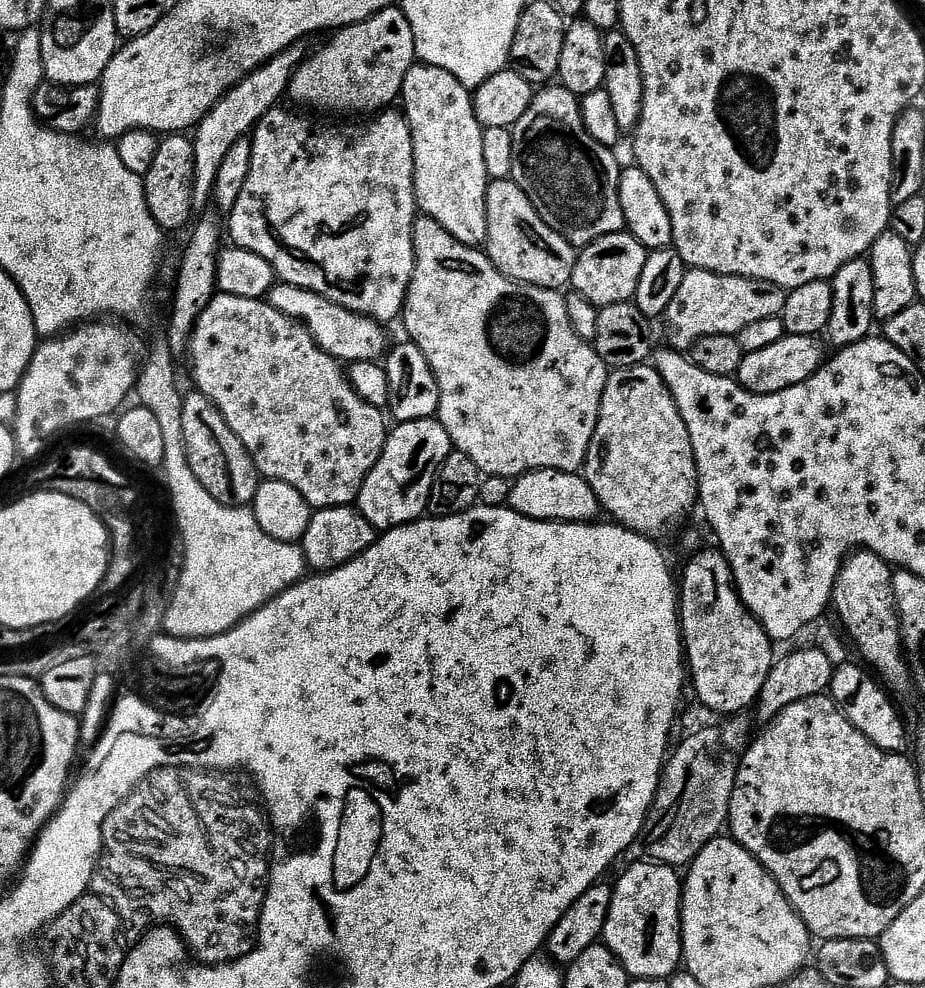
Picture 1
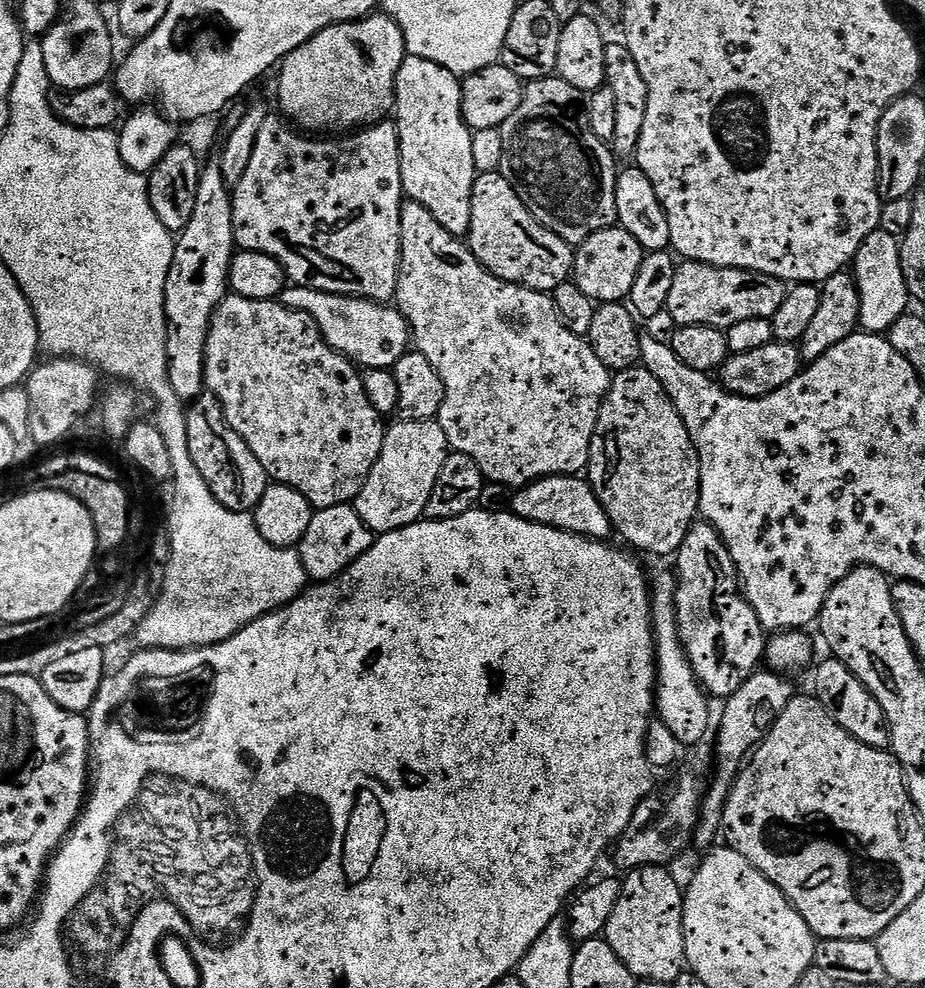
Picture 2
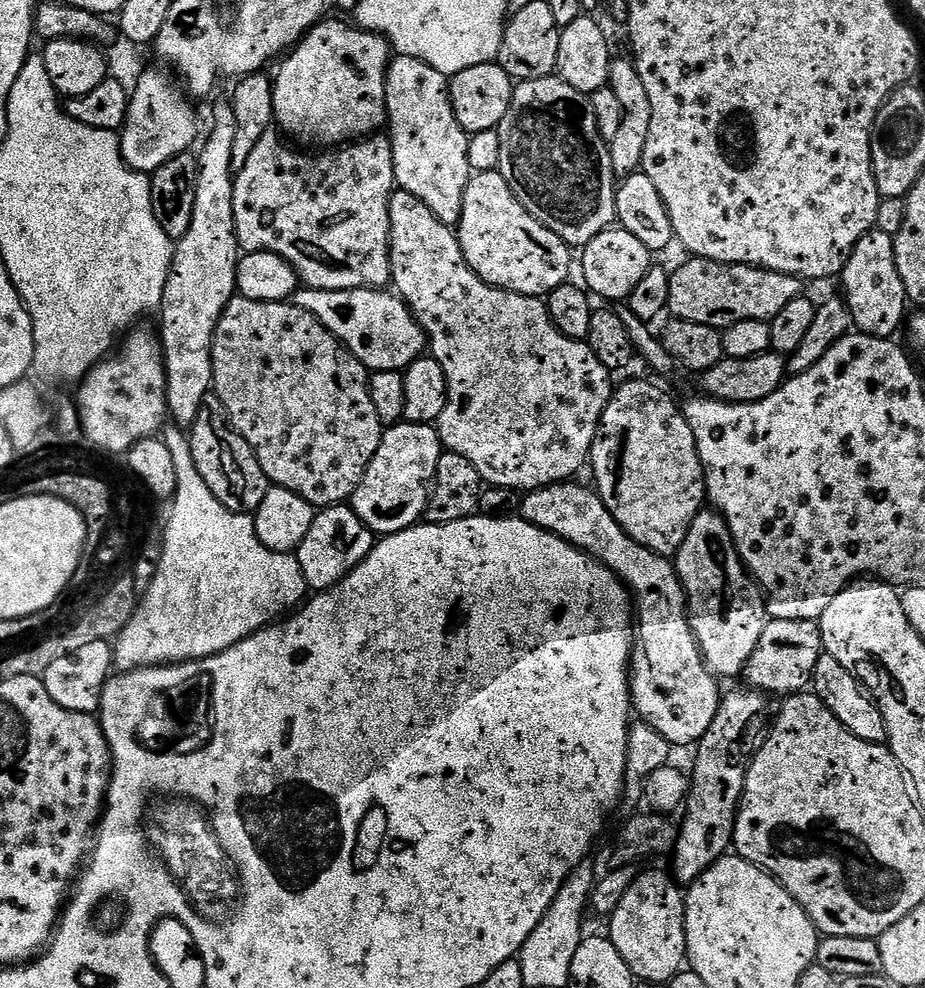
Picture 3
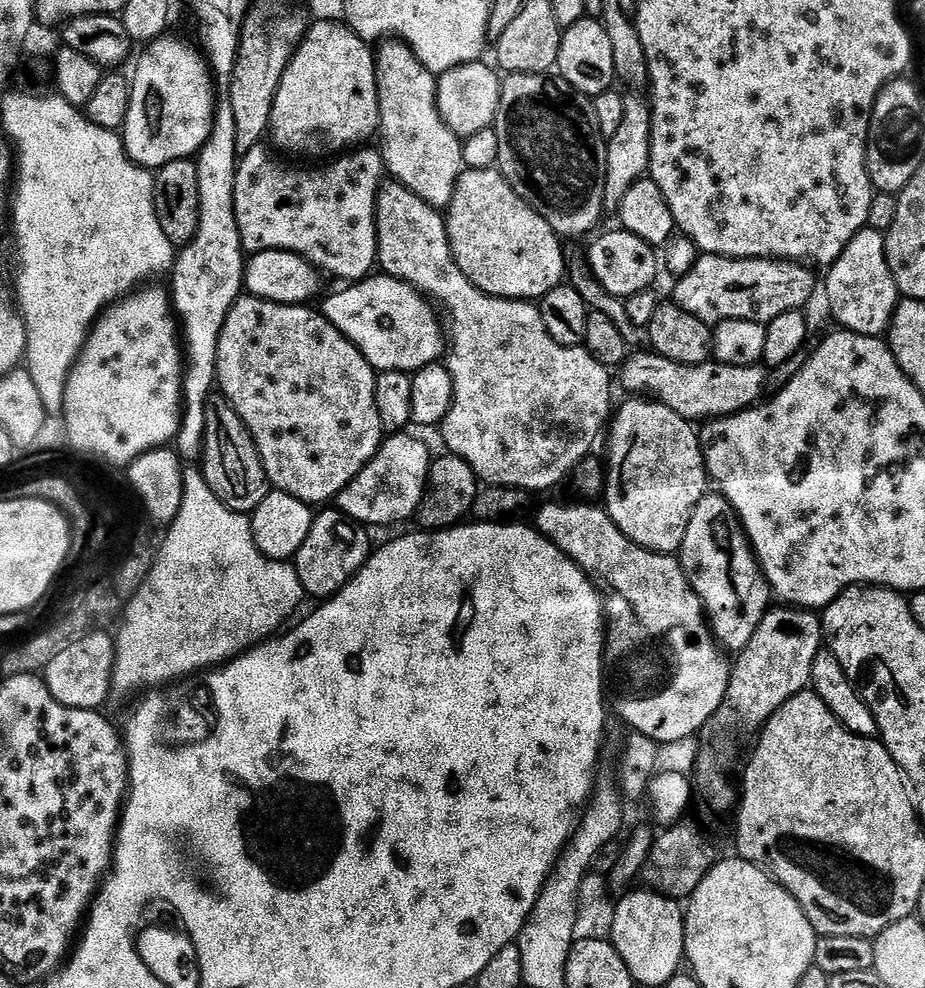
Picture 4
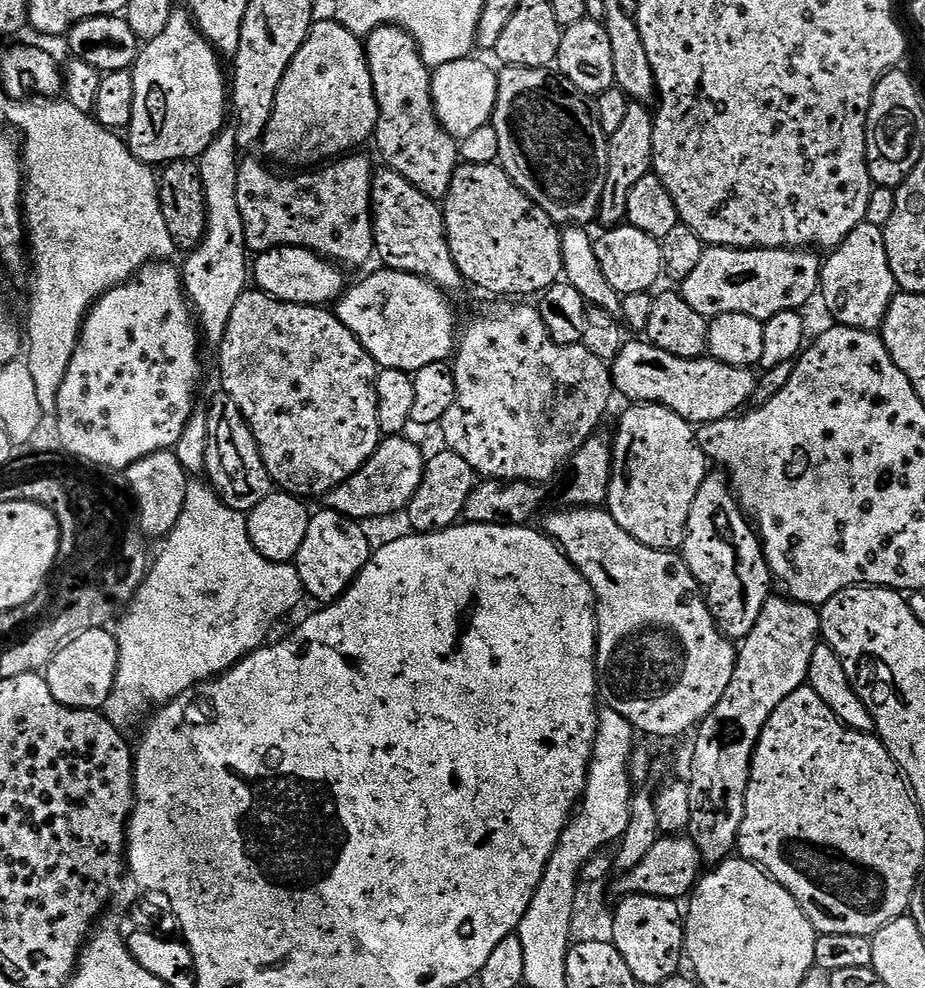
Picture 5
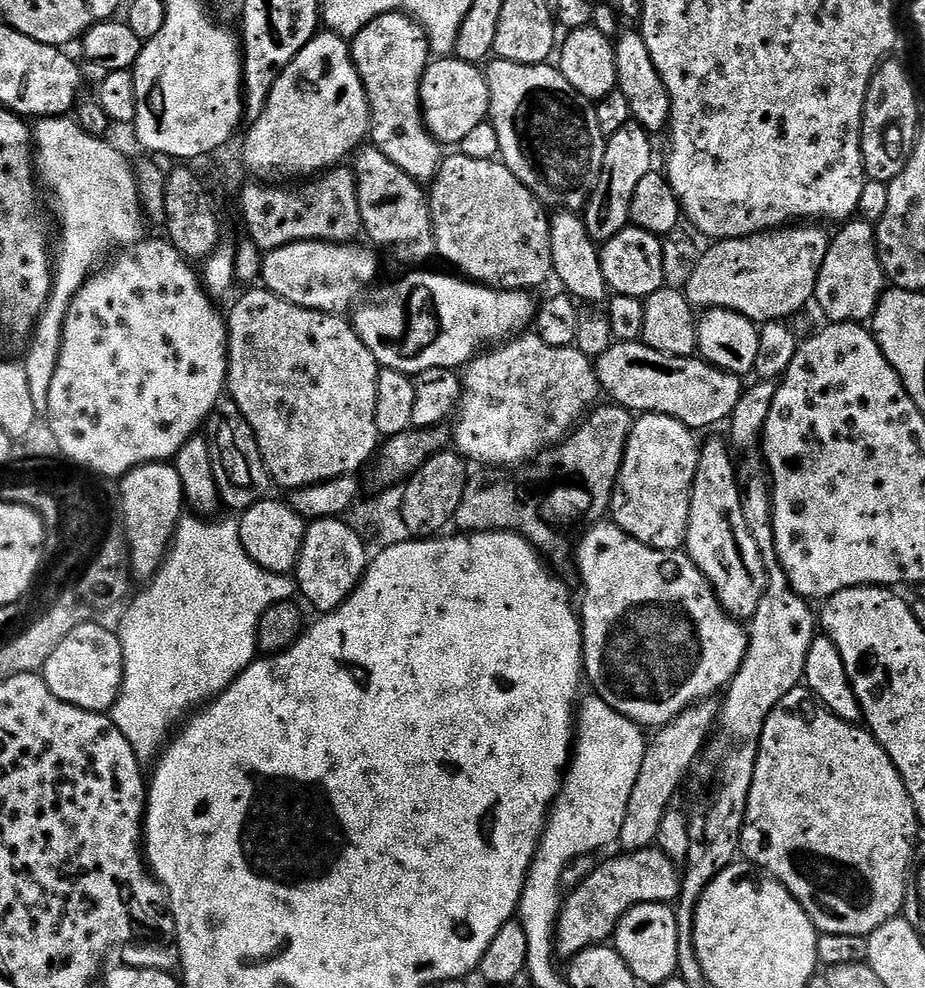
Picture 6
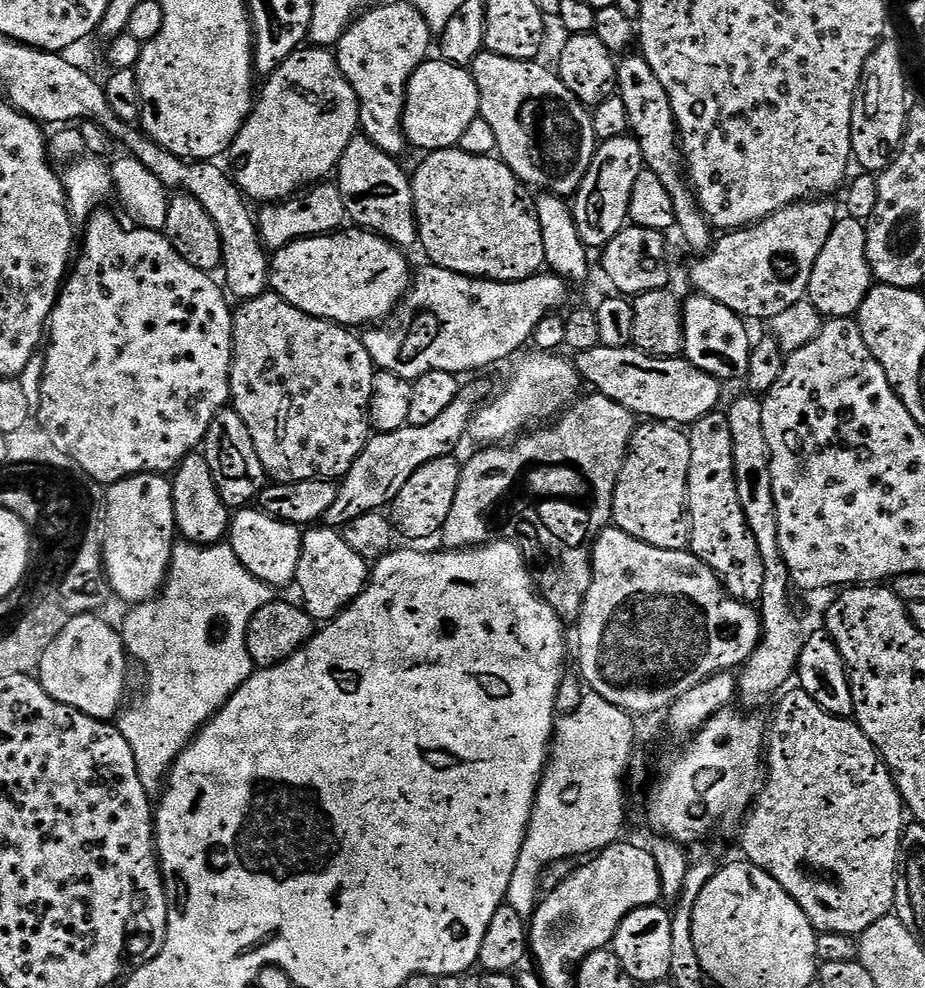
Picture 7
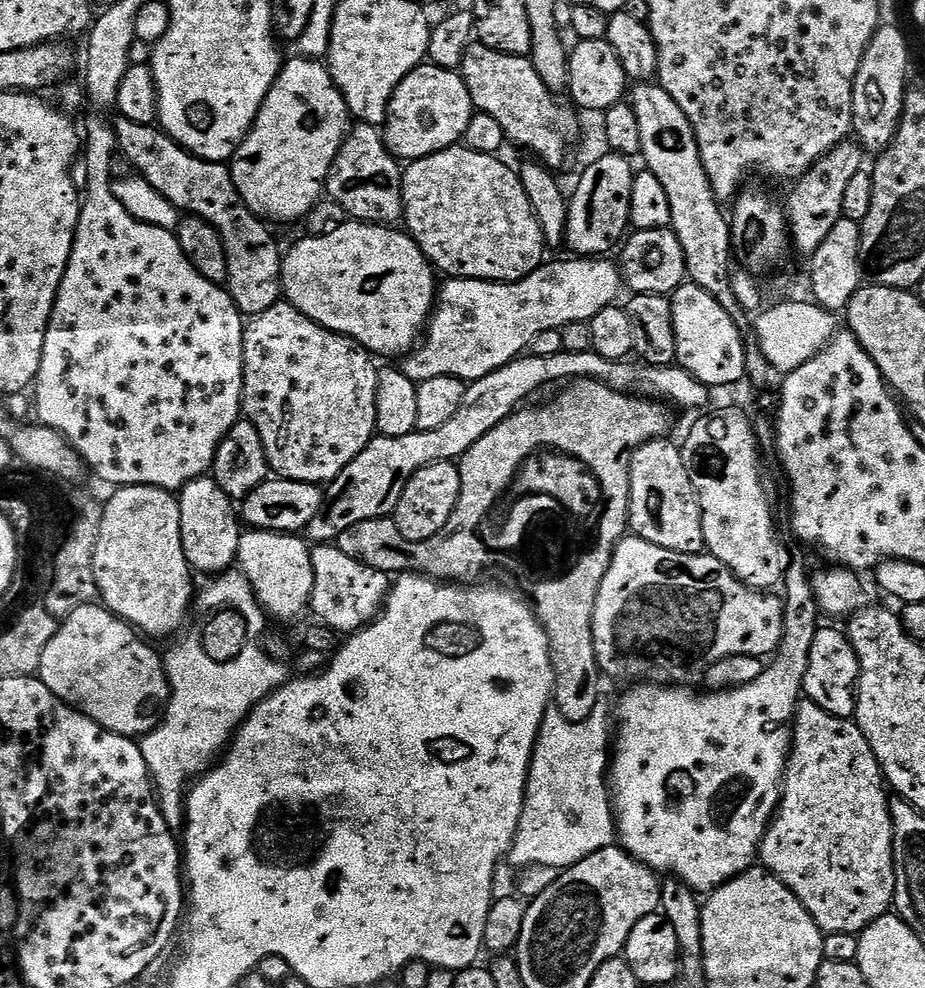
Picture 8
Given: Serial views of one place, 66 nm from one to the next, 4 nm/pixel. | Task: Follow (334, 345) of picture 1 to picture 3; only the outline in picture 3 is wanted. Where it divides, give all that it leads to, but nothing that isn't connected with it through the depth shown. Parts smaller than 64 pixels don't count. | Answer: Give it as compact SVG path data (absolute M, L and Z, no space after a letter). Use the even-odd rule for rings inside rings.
M305 287L295 293L294 302L300 308L314 313L322 326L335 334L340 343L372 372L399 372L425 355L426 337L422 326L395 291L384 288L355 288L327 292Z

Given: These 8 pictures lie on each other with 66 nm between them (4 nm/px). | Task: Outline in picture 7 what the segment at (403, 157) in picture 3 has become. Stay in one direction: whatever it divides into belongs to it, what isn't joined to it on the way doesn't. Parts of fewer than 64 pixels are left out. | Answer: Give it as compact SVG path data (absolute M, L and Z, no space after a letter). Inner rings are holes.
M382 2L378 7L369 8L367 12L357 16L334 49L336 59L340 61L340 69L350 82L356 100L360 104L360 126L363 135L372 140L383 152L388 152L397 158L403 157L404 148L406 149L404 103L408 93L408 80L418 70L418 66L429 59L428 47L431 44L433 47L434 33L432 28L414 5L410 2L404 2L404 4Z

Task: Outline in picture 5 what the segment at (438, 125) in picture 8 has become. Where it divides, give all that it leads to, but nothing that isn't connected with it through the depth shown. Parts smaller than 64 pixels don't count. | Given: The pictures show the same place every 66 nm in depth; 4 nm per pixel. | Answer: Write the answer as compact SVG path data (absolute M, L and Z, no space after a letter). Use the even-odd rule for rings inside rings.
M477 58L446 62L432 72L432 101L440 125L452 139L461 142L474 130L491 125L498 98L498 72Z

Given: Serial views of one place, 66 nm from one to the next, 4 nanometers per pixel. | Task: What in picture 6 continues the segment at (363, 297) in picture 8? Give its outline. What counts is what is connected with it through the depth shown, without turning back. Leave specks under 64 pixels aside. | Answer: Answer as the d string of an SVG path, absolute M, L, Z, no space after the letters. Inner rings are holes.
M303 240L302 242L287 244L281 248L275 248L273 252L264 256L263 287L267 288L269 292L286 298L286 302L294 302L303 308L333 314L347 313L357 307L358 301L365 295L363 292L368 287L371 289L377 283L375 280L376 275L380 272L380 264L376 261L375 254L377 255L377 253L371 247L368 248L363 248L360 242L327 244L324 240Z

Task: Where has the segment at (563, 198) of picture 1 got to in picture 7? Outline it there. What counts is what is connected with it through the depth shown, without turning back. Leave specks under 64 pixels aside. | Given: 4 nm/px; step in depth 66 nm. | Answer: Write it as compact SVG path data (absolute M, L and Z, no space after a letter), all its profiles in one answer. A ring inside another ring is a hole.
M487 50L474 58L471 66L472 77L480 94L479 117L485 119L497 138L499 159L504 161L521 184L529 189L543 190L553 196L575 197L582 186L582 180L590 170L596 157L598 139L595 132L593 113L561 82L559 75L536 60L515 60L502 58Z

